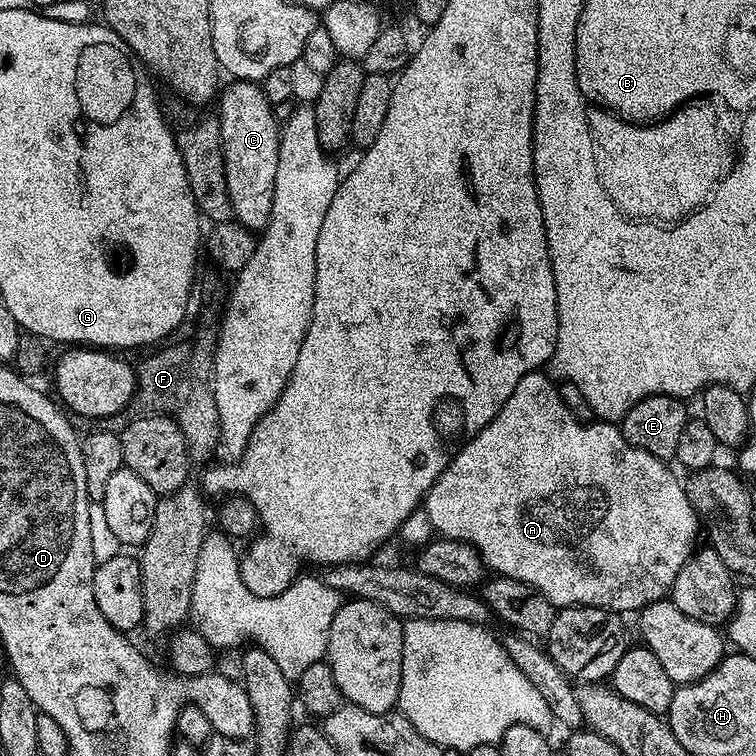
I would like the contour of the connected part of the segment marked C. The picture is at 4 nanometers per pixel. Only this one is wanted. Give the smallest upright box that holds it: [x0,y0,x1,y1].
[219,80,281,230]

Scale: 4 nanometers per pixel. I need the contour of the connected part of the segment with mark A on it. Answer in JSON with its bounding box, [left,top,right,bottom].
[422,370,702,614]

